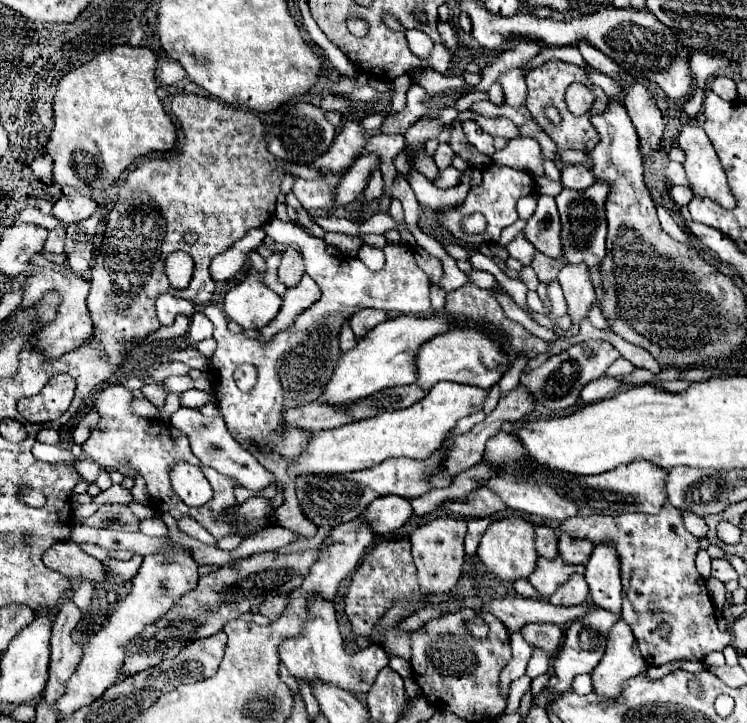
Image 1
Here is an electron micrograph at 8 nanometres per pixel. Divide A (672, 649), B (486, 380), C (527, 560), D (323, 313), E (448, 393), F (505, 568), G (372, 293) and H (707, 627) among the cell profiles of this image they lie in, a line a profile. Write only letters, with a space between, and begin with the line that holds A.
A H
B
C F
D G
E

